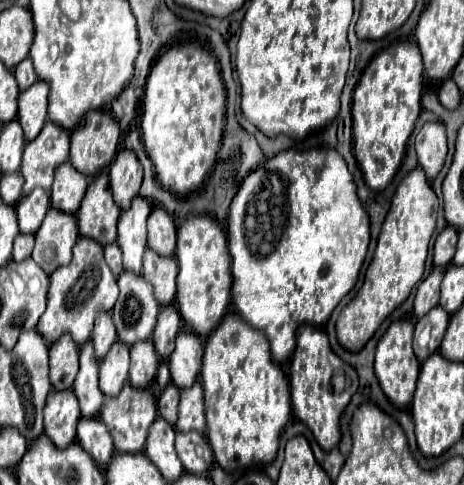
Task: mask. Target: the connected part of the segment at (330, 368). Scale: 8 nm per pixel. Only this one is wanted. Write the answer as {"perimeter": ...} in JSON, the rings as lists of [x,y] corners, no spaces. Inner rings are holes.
{"perimeter":[[[301,324],[297,332],[297,348],[289,366],[291,404],[295,416],[309,426],[319,446],[329,452],[339,442],[339,418],[351,396],[359,388],[357,370],[345,364],[329,346],[327,334],[315,326]]]}

